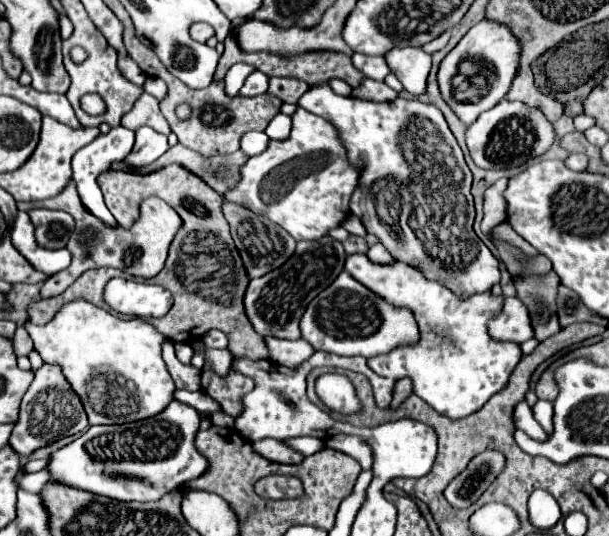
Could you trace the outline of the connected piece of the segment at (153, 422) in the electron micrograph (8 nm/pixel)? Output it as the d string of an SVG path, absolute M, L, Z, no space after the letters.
M171 401L161 413L125 425L95 425L79 439L53 453L49 471L53 479L105 495L117 501L157 501L169 491L201 477L209 461L195 447L199 413L179 401Z

